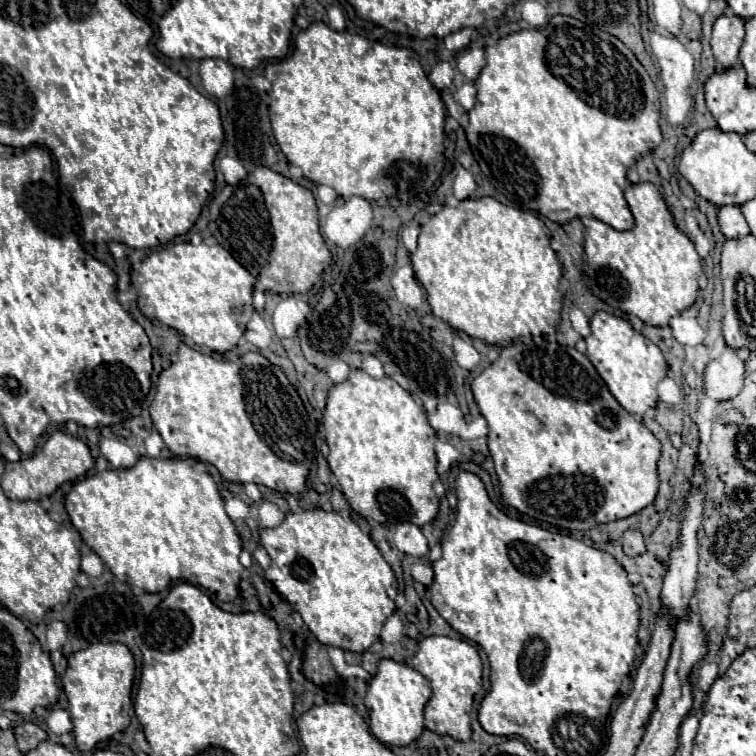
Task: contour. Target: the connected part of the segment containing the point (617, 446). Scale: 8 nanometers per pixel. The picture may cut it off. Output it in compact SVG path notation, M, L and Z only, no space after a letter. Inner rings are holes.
M516 342L510 348L504 348L500 352L500 358L496 362L492 362L486 370L482 370L480 376L474 378L474 382L470 384L474 400L480 408L480 414L486 418L488 422L488 448L494 460L494 468L500 480L500 492L502 492L502 500L516 508L518 512L540 520L540 522L550 522L558 528L566 528L566 530L590 530L598 524L606 524L606 522L614 522L626 516L632 516L636 512L640 512L642 508L646 508L648 504L654 502L656 492L658 492L658 474L656 474L656 462L660 458L660 442L654 438L654 434L642 424L638 422L632 414L624 412L622 414L622 406L616 402L616 398L610 394L610 390L606 388L604 380L600 378L600 374L594 370L594 366L590 364L590 360L580 354L576 348L568 348L568 346L560 346L554 342L554 352L552 348L538 348L538 346L526 346L524 342Z

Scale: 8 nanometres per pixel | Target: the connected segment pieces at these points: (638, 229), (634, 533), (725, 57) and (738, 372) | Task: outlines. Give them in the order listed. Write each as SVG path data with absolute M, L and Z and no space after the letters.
M650 182L642 184L628 184L624 188L626 202L630 206L630 212L634 216L634 228L626 232L618 232L612 226L592 218L586 228L586 240L584 240L584 252L586 252L586 270L584 270L584 282L588 290L604 300L608 306L618 308L624 314L632 314L640 318L648 326L668 326L670 318L690 308L698 298L698 276L702 272L702 260L696 254L694 244L678 232L678 228L672 222L672 216L668 212L668 206L664 198L660 196L658 188Z
M626 530L622 536L622 548L626 552L626 556L638 556L646 550L644 544L644 536L638 530Z
M732 12L722 14L716 18L712 28L712 52L716 56L716 62L722 66L734 66L738 60L738 50L744 40L744 20Z
M724 346L722 356L712 360L704 372L704 390L716 400L734 398L742 390L744 374L744 350L734 346Z

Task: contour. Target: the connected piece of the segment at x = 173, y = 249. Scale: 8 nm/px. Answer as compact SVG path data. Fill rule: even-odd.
M170 244L166 248L160 248L152 252L138 268L132 270L132 288L138 294L138 308L148 320L158 320L160 324L166 324L174 330L178 330L182 336L188 336L198 346L206 346L214 352L226 354L230 352L238 340L242 338L246 330L246 322L254 314L252 308L252 288L254 288L252 274L240 266L228 250L224 250L220 244L208 246L208 244Z

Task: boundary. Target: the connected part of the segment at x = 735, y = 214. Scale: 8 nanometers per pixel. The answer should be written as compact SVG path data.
M736 204L720 206L718 224L720 224L720 230L726 238L740 238L740 236L750 232L750 226L748 226L746 218L742 216L740 206L736 206Z

